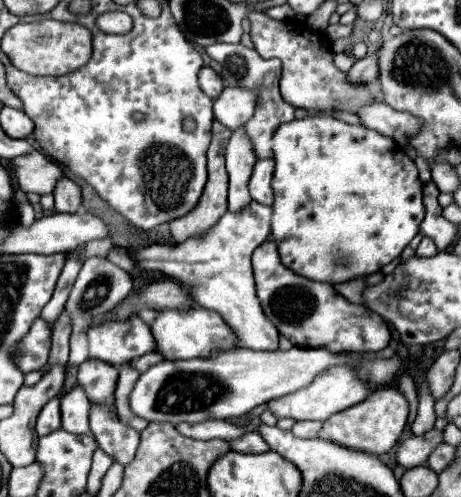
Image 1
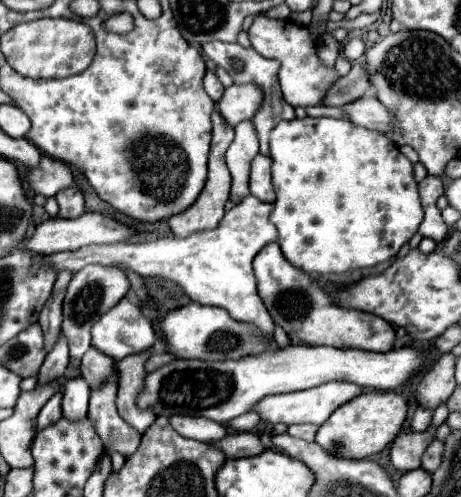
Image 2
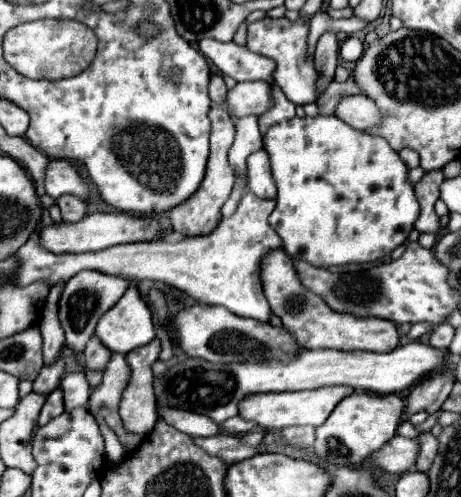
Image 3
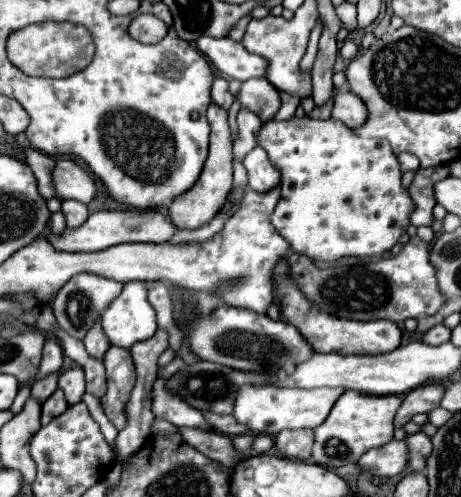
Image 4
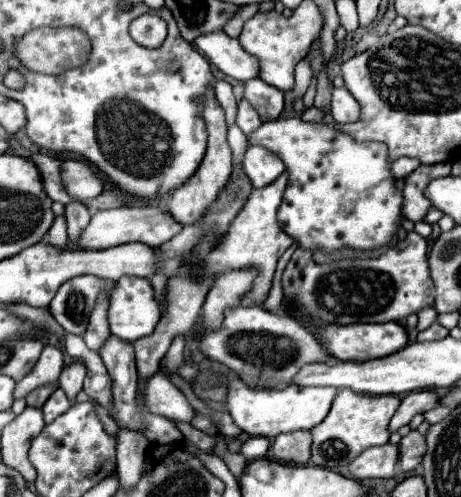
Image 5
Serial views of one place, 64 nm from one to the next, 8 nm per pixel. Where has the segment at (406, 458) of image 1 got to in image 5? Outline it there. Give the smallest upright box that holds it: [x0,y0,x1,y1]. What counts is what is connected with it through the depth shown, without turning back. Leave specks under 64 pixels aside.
[348,444,398,480]

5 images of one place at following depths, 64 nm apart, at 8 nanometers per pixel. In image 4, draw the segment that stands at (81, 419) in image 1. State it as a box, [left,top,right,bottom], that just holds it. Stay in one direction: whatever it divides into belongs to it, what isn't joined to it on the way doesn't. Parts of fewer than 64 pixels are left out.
[58,366,86,406]

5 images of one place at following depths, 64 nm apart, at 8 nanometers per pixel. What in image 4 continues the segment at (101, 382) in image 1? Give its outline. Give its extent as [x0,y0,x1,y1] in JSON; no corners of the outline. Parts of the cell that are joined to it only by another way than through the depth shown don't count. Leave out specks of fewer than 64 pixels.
[84,320,110,358]

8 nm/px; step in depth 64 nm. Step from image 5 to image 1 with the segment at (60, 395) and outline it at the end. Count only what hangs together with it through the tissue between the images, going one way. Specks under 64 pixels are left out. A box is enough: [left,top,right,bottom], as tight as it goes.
[36,398,60,436]

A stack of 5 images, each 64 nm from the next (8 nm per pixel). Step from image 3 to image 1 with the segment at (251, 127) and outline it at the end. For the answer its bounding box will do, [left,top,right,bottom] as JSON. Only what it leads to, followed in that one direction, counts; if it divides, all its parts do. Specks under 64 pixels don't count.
[226,126,256,212]

